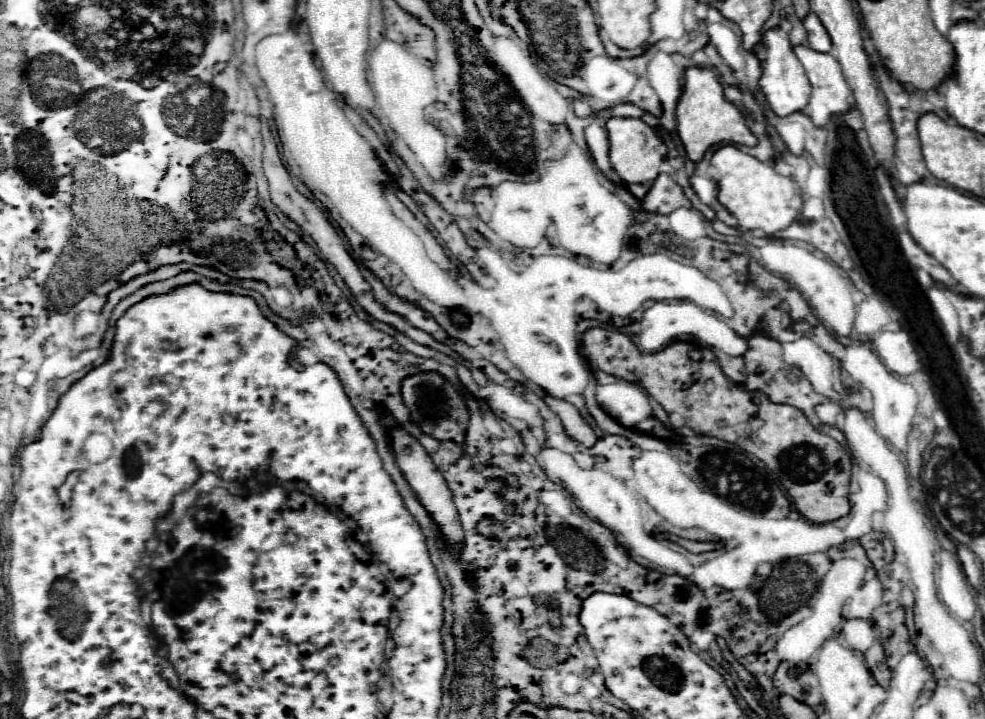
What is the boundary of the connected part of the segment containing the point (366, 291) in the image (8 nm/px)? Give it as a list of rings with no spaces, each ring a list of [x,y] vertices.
[[[263,120],[263,146],[265,146],[265,150],[263,150],[263,170],[265,170],[265,176],[267,176],[267,182],[269,182],[269,192],[271,192],[273,204],[277,204],[279,210],[281,210],[285,216],[289,216],[297,226],[301,226],[303,232],[307,232],[307,234],[313,236],[313,240],[317,242],[319,250],[323,252],[323,256],[337,268],[337,272],[341,274],[341,278],[347,282],[347,286],[349,286],[349,290],[353,292],[353,296],[357,298],[359,306],[361,306],[363,310],[367,310],[373,318],[377,318],[377,320],[381,320],[381,322],[387,322],[387,324],[391,324],[395,330],[407,334],[411,340],[415,340],[415,342],[419,342],[419,344],[425,344],[425,346],[431,346],[431,348],[435,348],[435,350],[439,350],[439,352],[443,352],[443,354],[447,354],[447,356],[451,356],[451,358],[463,362],[463,358],[461,358],[455,350],[451,350],[451,348],[445,346],[443,342],[437,342],[437,340],[435,340],[431,334],[427,334],[425,330],[419,330],[419,328],[415,328],[413,324],[409,324],[409,320],[407,320],[405,316],[395,314],[395,312],[389,312],[381,302],[375,300],[369,282],[363,278],[363,274],[359,272],[359,266],[355,264],[355,260],[351,258],[351,254],[345,250],[345,246],[343,246],[343,242],[341,242],[337,230],[331,226],[331,222],[325,218],[325,214],[323,214],[309,198],[305,198],[301,192],[297,192],[297,188],[291,184],[289,172],[285,170],[285,166],[283,166],[283,162],[281,162],[281,158],[279,158],[279,150],[277,150],[277,144],[275,144],[275,140],[273,140],[273,134],[271,134],[271,130],[269,130],[267,120]]]

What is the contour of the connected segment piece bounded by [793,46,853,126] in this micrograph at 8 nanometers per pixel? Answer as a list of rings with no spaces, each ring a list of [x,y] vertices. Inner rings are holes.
[[[793,46],[795,50],[795,56],[799,58],[799,62],[803,64],[807,76],[809,76],[809,82],[811,82],[811,98],[809,98],[809,104],[803,108],[803,112],[817,124],[817,126],[825,126],[829,122],[829,118],[837,112],[845,112],[849,106],[851,106],[851,90],[849,90],[849,84],[847,84],[847,78],[841,70],[841,64],[837,62],[837,58],[829,52],[817,52],[809,46]]]

